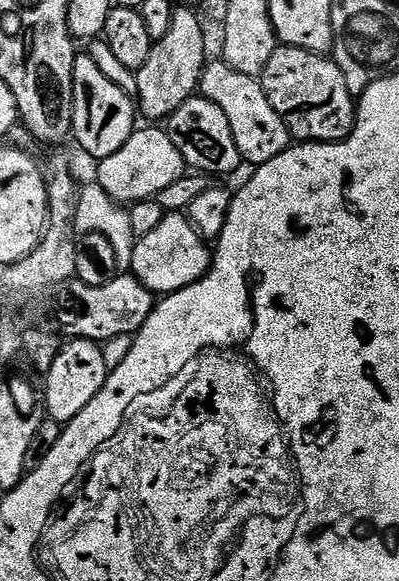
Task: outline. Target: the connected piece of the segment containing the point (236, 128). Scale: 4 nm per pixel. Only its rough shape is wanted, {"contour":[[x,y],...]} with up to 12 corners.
{"contour":[[209,62],[199,92],[215,102],[246,165],[291,137],[258,77]]}

